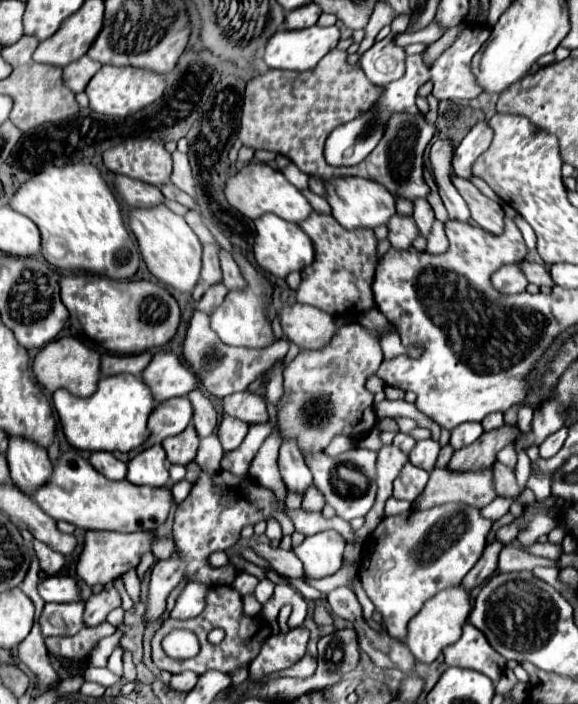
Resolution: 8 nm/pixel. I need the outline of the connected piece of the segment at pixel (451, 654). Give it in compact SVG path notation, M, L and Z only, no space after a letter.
M470 623L464 625L462 637L444 651L444 659L450 667L474 669L478 673L484 673L494 683L498 683L506 669L506 659L498 651L494 651L484 633Z

